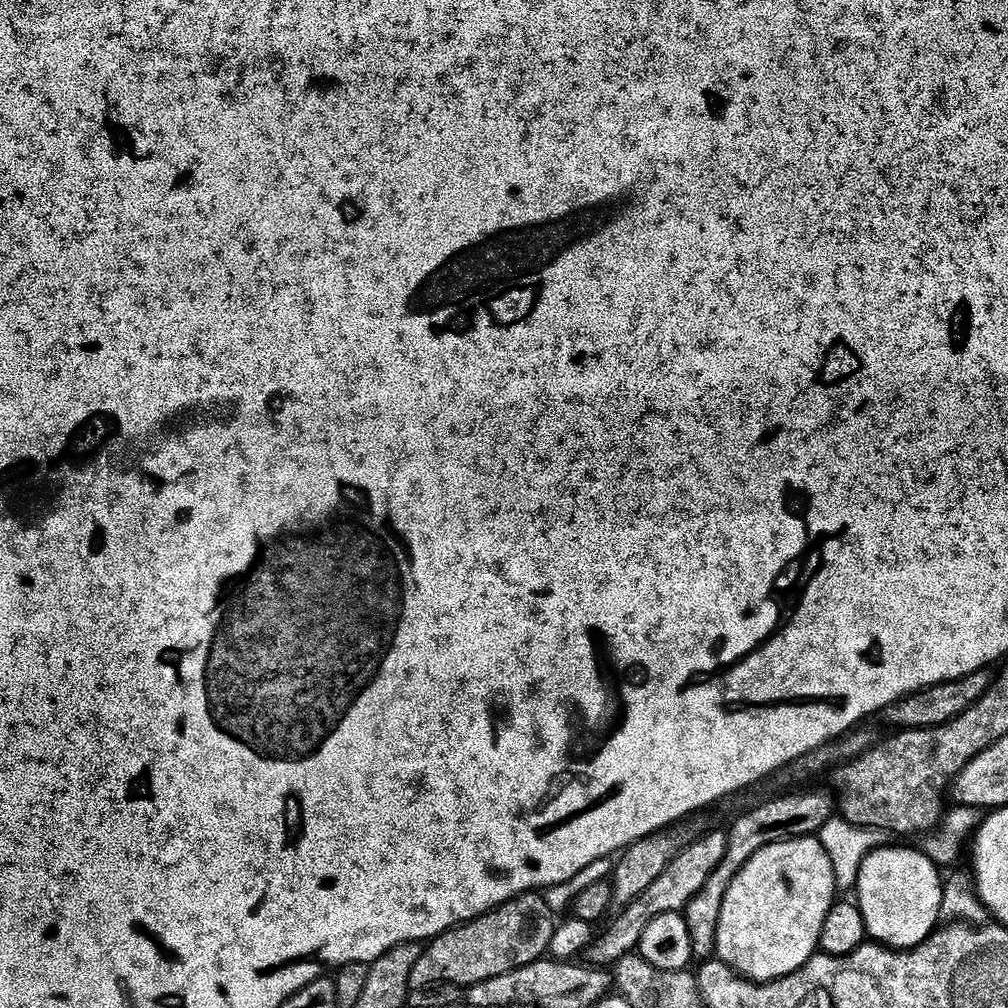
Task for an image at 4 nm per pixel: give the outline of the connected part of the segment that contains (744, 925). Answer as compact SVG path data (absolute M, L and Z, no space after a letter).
M799 836L793 840L780 840L777 844L766 846L754 854L746 862L743 870L734 878L730 890L726 890L726 902L722 902L722 914L718 918L718 934L716 935L715 955L726 966L730 966L737 976L743 976L745 980L751 980L753 984L769 984L771 980L781 980L790 974L794 974L811 956L817 955L822 934L822 922L826 922L826 914L830 914L832 905L837 903L838 889L834 878L834 866L830 866L830 854L822 846L822 842L816 836Z

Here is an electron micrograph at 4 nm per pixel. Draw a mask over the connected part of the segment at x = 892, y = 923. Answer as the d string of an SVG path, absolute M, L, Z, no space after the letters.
M881 846L863 860L855 891L868 936L885 947L908 951L929 939L939 927L943 877L939 867L916 847Z

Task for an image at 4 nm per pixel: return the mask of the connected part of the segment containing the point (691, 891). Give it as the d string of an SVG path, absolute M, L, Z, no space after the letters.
M721 830L721 832L708 833L704 839L690 845L686 850L681 849L677 853L674 862L668 864L663 874L638 899L623 907L622 916L617 920L616 924L610 925L605 930L604 937L601 940L599 937L591 945L591 963L596 966L612 966L624 956L635 953L646 926L654 918L664 913L681 913L685 906L693 900L694 895L702 890L706 884L706 879L710 878L710 874L714 872L715 867L725 857L727 845L728 835Z

